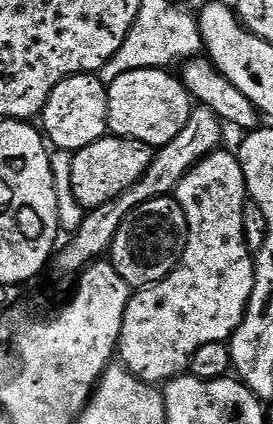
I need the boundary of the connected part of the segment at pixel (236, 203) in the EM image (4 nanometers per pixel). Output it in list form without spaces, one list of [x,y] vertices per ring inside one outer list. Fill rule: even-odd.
[[[221,147],[203,157],[184,176],[182,183],[178,183],[174,196],[186,215],[188,228],[188,242],[180,262],[169,277],[164,277],[157,285],[135,290],[128,300],[126,315],[122,319],[118,361],[139,381],[167,383],[173,377],[181,376],[192,362],[194,351],[198,351],[198,347],[206,347],[206,343],[227,342],[248,309],[248,300],[256,282],[254,257],[246,247],[242,231],[242,211],[245,201],[249,200],[248,184],[244,181],[239,156],[235,152],[227,153],[226,149]]]

